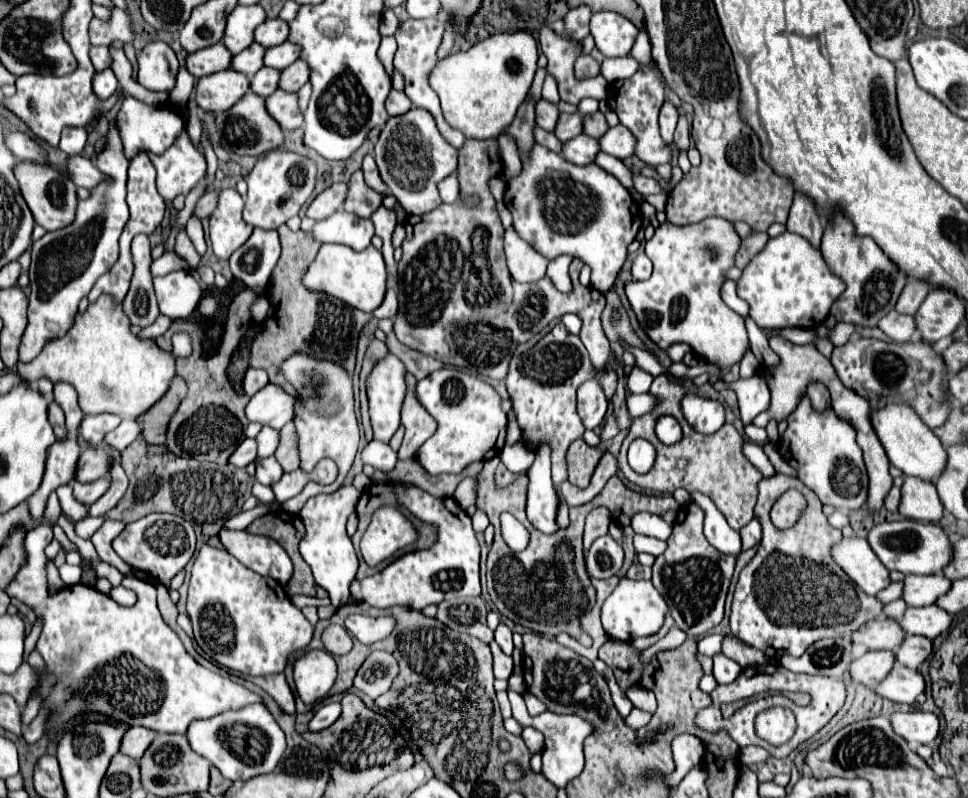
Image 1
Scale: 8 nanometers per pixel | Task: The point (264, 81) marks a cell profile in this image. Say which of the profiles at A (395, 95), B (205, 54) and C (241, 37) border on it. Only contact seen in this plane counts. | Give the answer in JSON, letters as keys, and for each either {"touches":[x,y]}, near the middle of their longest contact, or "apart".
{"A":"apart","B":"apart","C":"apart"}

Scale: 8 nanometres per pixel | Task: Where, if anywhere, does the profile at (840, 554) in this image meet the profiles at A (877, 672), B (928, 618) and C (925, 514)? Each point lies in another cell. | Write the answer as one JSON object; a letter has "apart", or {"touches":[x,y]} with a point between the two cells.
{"A":"apart","B":"apart","C":"apart"}

